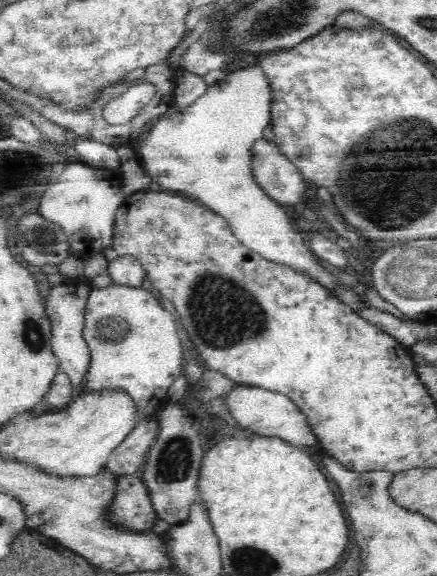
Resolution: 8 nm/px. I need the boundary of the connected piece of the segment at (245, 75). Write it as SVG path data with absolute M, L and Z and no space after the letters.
M258 66L236 70L227 74L228 78L218 81L208 88L204 96L200 96L192 106L184 107L170 116L158 116L148 121L148 130L144 131L144 139L133 142L136 155L150 176L151 181L160 185L164 193L181 192L190 198L197 198L204 202L212 212L218 213L228 222L230 229L240 239L240 242L272 262L282 263L292 269L298 269L308 274L320 285L335 293L338 288L348 288L335 275L336 269L325 265L315 254L304 245L298 232L292 230L288 220L288 207L280 205L269 198L268 194L255 182L252 171L252 147L262 138L264 129L271 124L271 96L272 89L264 69Z

